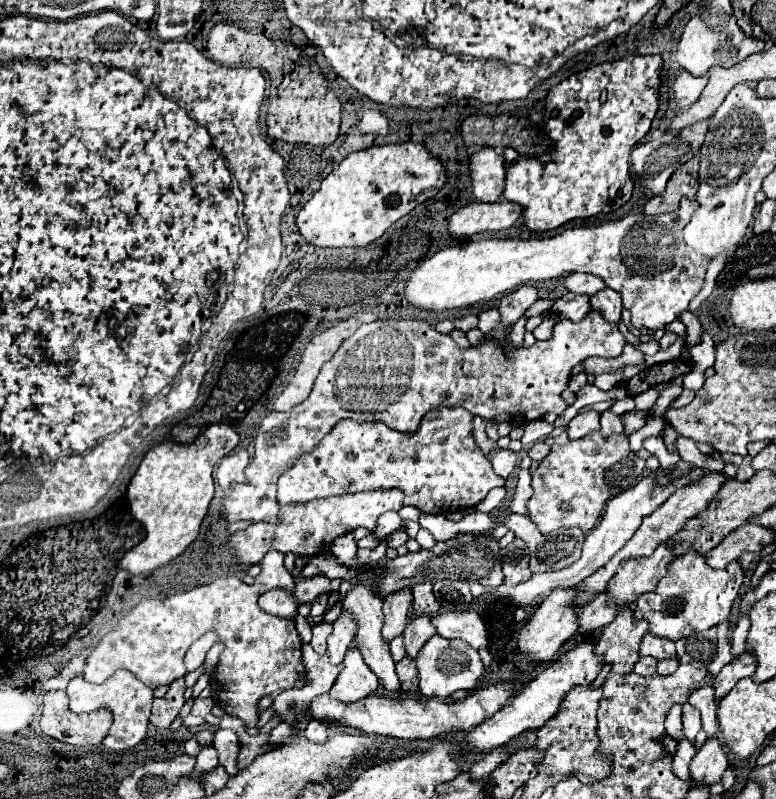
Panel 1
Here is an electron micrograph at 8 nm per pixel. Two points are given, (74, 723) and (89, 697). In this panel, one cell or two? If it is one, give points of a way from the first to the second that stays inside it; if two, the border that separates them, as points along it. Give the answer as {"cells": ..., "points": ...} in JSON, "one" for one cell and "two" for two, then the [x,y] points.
{"cells":"two","points":[[67,694],[69,708],[73,712],[89,713],[90,711],[102,709],[111,711],[113,723],[109,732]]}

